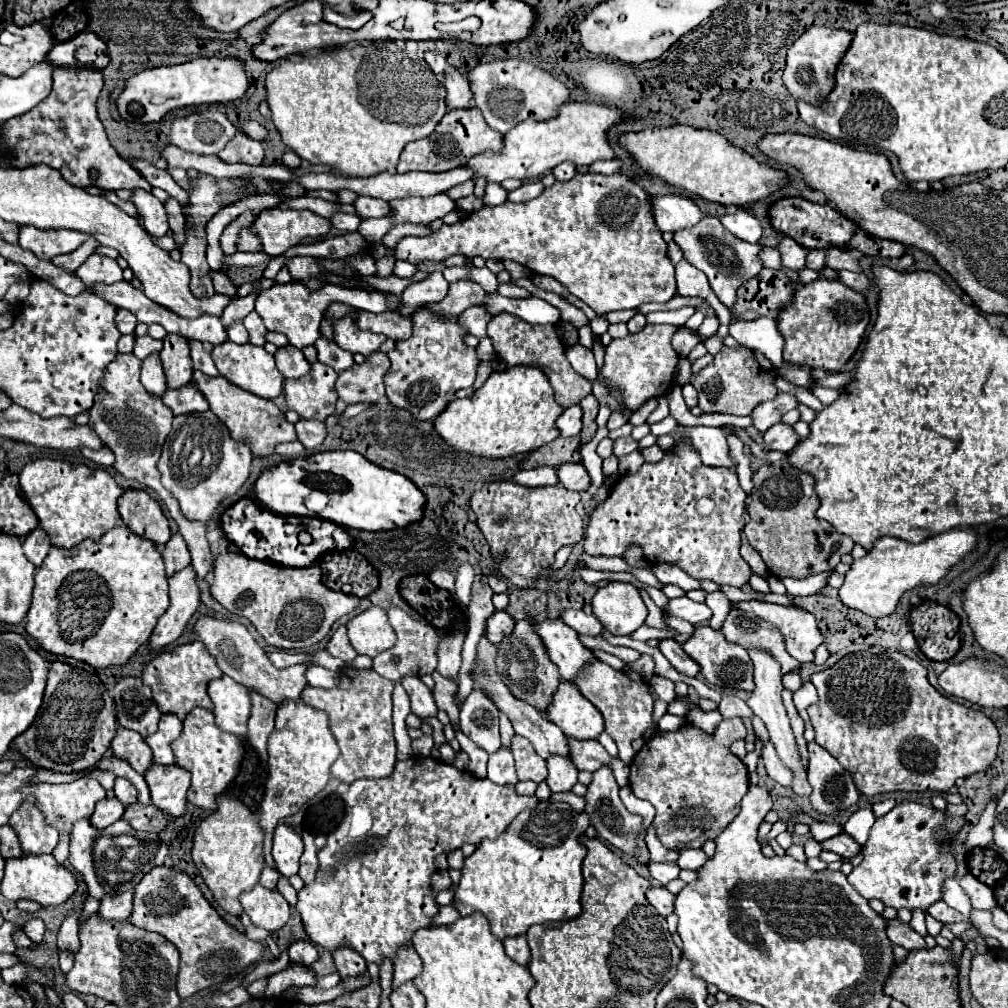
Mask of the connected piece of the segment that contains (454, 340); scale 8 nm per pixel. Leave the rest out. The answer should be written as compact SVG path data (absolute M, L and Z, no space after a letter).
M419 308L413 318L413 332L407 340L399 340L387 354L391 368L385 376L387 398L391 404L409 410L419 420L435 420L461 388L471 388L479 358L475 348L469 348L463 338L469 334L457 316L435 314L427 308Z

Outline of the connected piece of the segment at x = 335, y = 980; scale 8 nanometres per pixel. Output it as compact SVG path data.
M333 972L333 974L327 974L327 976L319 978L319 980L317 980L317 984L315 984L315 988L327 990L327 988L333 988L333 986L337 986L339 982L341 982L341 976L339 976L339 972Z

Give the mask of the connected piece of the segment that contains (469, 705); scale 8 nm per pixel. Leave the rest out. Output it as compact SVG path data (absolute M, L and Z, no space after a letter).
M475 690L467 696L461 706L461 730L485 752L493 754L499 750L499 710L483 696L481 690Z

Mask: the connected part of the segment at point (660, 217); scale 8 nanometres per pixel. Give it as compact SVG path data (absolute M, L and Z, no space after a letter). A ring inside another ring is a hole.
M655 196L651 206L661 232L679 232L683 228L695 226L703 218L703 212L683 196Z

